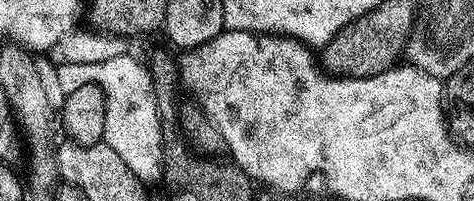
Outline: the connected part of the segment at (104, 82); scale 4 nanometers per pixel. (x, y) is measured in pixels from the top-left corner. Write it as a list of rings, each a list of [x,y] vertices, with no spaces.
[[[128,53],[123,56],[110,58],[109,61],[101,61],[100,64],[73,64],[73,65],[61,65],[57,66],[57,75],[64,81],[70,81],[72,84],[77,83],[95,83],[98,87],[103,88],[103,92],[107,94],[107,105],[105,107],[105,133],[103,134],[102,142],[106,143],[110,149],[121,157],[122,161],[125,161],[125,165],[132,170],[136,178],[140,181],[148,181],[147,179],[153,179],[157,175],[165,171],[165,163],[163,167],[163,130],[165,130],[165,124],[159,117],[159,110],[157,109],[157,97],[153,93],[153,81],[151,80],[151,74],[147,72],[146,66],[142,62],[139,63],[134,59],[134,54]]]

